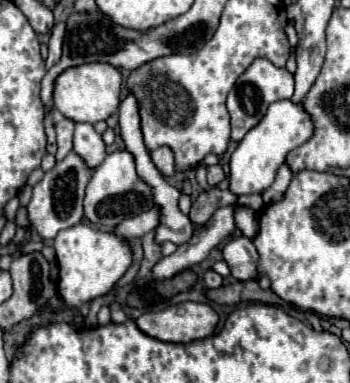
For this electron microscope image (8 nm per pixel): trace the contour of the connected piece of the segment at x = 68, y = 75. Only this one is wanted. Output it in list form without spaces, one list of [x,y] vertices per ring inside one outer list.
[[[82,63],[64,69],[54,81],[54,107],[74,123],[96,123],[108,119],[120,105],[122,77],[116,67],[108,63]]]

